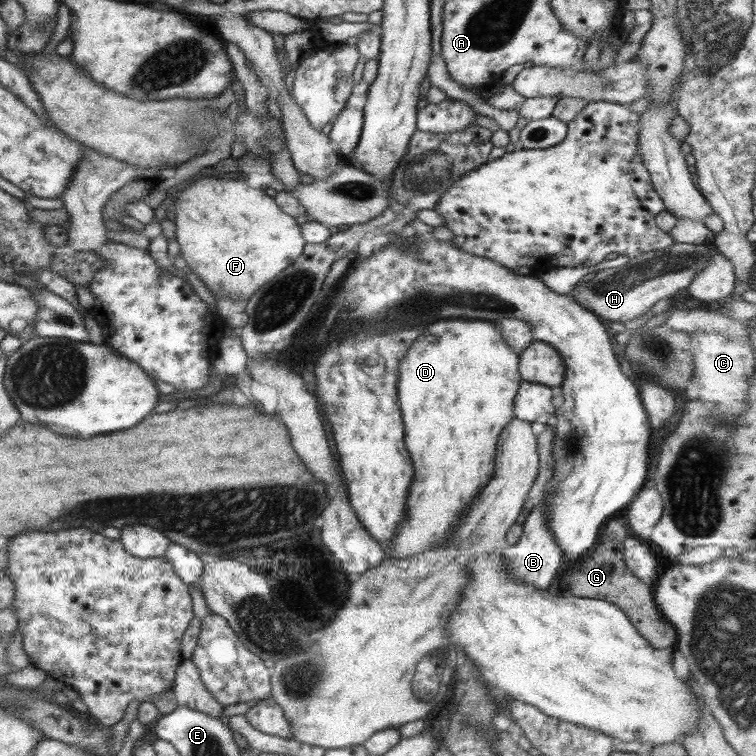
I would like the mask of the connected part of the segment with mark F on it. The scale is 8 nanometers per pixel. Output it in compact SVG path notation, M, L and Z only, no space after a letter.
M201 178L197 184L187 186L177 194L171 208L175 214L174 239L179 244L181 258L214 298L230 296L236 300L248 300L263 284L293 264L303 251L305 243L294 218L283 214L263 188L249 188L241 180Z

